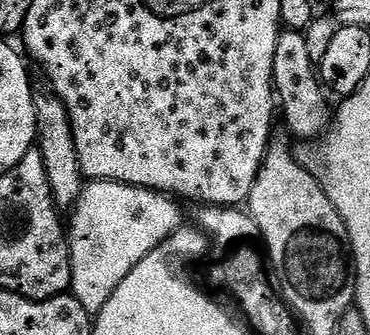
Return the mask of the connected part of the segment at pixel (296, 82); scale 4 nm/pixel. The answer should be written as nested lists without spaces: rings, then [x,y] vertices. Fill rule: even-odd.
[[[288,29],[280,33],[277,52],[273,56],[273,80],[281,118],[287,121],[286,129],[299,138],[318,139],[328,129],[333,110],[327,107],[328,95],[323,83],[319,81],[317,64],[309,56],[306,33]]]

